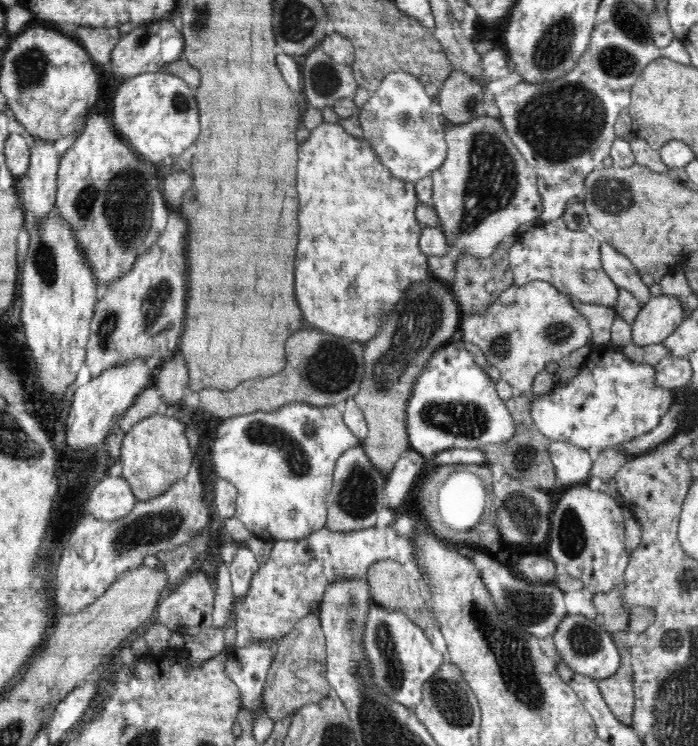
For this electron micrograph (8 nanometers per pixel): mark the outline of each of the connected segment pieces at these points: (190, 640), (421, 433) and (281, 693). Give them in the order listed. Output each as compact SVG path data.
M213 625L200 630L198 635L185 636L185 646L189 655L187 666L200 666L202 662L210 660L212 656L218 656L225 648L225 629L214 629Z
M446 344L428 360L420 373L407 402L405 421L409 445L416 453L420 453L422 458L433 458L440 452L454 448L482 449L486 444L504 442L514 436L516 421L510 415L504 399L497 394L495 382L476 364L472 354L464 346Z
M314 613L300 618L292 630L278 640L274 660L268 670L261 696L265 714L270 716L274 723L276 720L282 720L288 714L293 716L302 706L328 696L331 684L327 679L326 655L325 634L318 616Z

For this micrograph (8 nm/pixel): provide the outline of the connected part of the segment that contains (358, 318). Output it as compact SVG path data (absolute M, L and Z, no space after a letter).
M324 123L310 130L309 137L304 141L298 150L298 196L300 196L300 242L298 242L298 254L296 254L296 301L298 301L300 310L309 327L328 334L337 335L344 339L351 339L364 343L372 340L382 324L388 320L393 306L403 297L404 292L410 288L417 288L421 282L429 275L428 255L425 255L420 248L420 224L415 215L415 208L418 204L416 196L415 183L403 181L396 178L384 166L384 163L378 158L378 155L372 150L372 147L366 139L352 136L346 132L346 129L338 123Z

